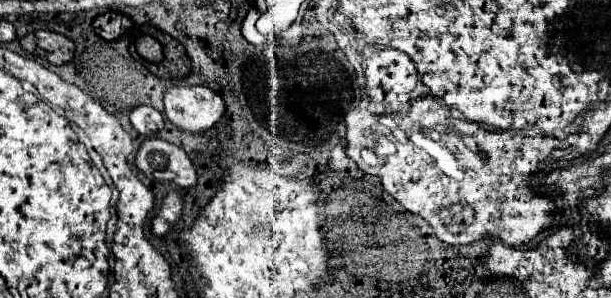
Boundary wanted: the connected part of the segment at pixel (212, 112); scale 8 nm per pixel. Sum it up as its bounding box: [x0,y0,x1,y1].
[164,86,226,132]

